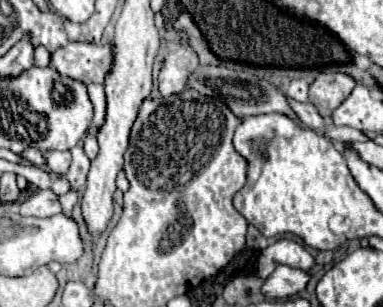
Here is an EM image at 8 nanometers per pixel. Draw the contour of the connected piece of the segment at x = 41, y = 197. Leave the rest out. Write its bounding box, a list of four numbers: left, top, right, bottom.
[20,189,62,217]

